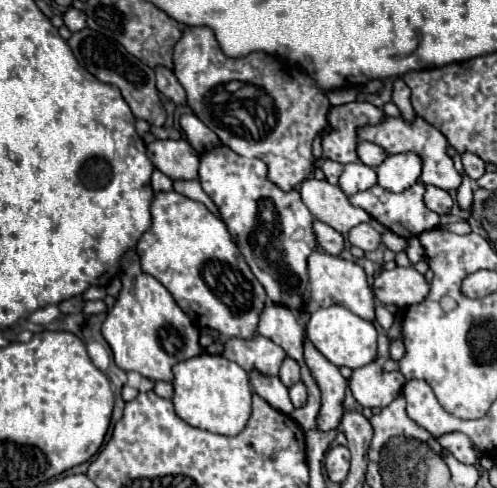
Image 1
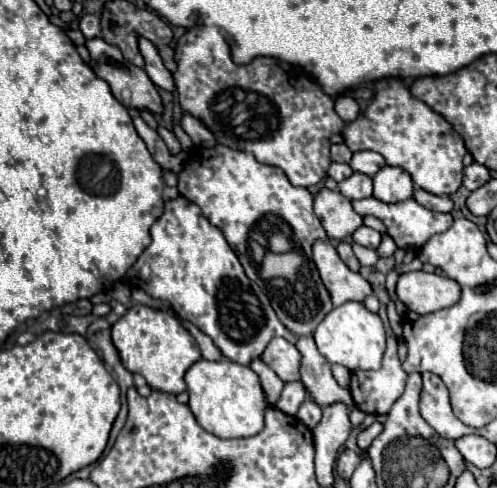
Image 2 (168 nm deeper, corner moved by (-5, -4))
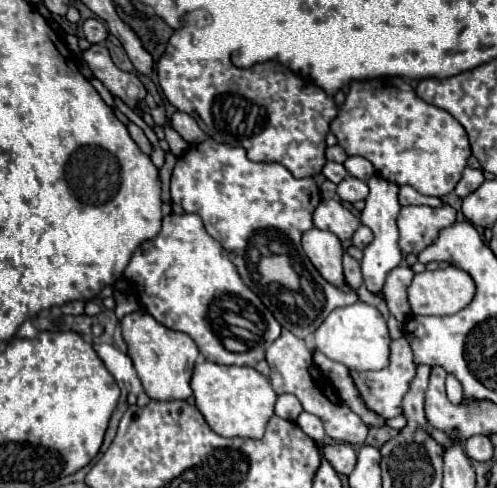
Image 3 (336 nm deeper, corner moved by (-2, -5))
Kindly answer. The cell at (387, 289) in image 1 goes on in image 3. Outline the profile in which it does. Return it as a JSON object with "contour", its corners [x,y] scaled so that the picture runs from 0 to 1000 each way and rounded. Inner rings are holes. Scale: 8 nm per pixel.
{"contour":[[[918,545],[893,553],[857,553],[833,566],[821,586],[821,619],[829,643],[897,648],[926,639],[954,607],[946,561]]]}

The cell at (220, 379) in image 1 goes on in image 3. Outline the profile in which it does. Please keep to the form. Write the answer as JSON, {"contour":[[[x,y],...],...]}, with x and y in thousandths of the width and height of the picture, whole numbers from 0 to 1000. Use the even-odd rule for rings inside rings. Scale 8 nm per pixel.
{"contour":[[[398,742],[382,779],[394,836],[419,865],[419,873],[451,898],[523,898],[531,877],[551,848],[555,803],[547,799],[539,775],[531,775],[511,754],[483,750],[443,750],[431,742]]]}

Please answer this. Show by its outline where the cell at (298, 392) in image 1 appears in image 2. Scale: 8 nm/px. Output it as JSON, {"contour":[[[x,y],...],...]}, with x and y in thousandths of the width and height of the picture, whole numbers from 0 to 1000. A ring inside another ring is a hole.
{"contour":[[[614,818],[614,826],[602,834],[598,859],[610,863],[610,871],[618,871],[622,879],[630,879],[646,863],[646,834],[634,822]]]}

